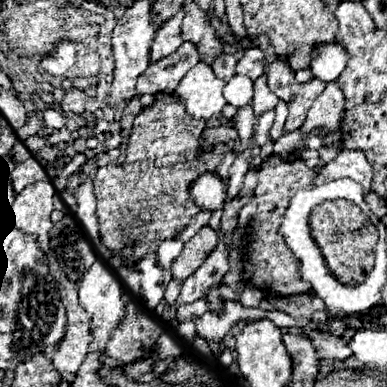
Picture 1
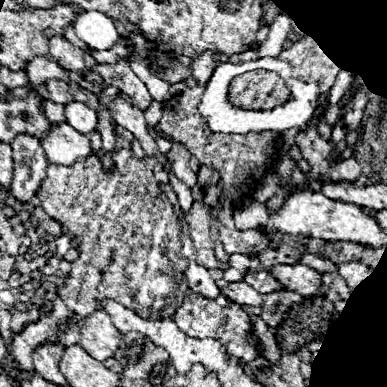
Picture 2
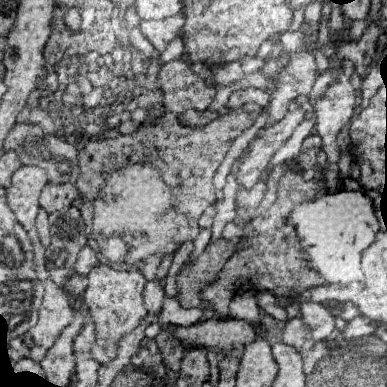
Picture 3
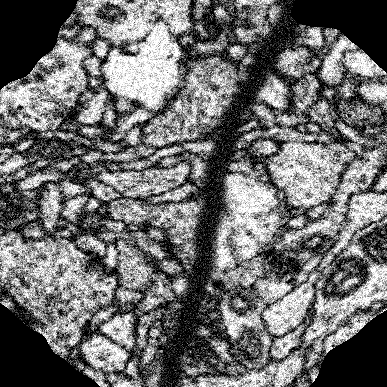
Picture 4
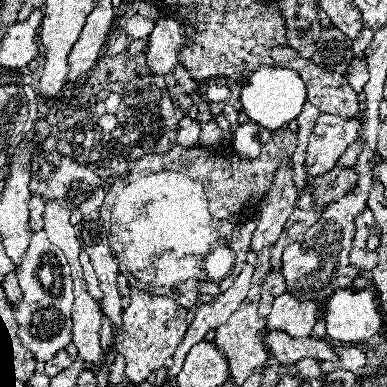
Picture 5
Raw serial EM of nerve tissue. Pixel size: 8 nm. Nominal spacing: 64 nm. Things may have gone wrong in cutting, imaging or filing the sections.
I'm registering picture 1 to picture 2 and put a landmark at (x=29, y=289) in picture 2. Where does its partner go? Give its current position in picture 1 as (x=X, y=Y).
(x=71, y=136)

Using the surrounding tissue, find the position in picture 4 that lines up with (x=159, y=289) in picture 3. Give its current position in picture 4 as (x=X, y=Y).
(x=259, y=149)

